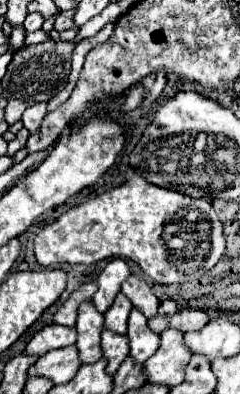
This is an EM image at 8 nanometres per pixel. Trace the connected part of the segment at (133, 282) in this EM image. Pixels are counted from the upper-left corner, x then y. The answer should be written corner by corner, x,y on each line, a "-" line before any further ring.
131,274
123,286
121,292
133,302
135,308
139,308
147,318
153,318
159,308
159,298
153,294
151,286
137,274

